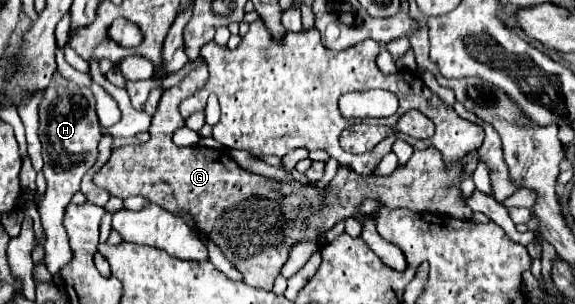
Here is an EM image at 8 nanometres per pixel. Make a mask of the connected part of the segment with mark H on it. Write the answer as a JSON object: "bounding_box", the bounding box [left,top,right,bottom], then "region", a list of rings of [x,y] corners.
{"bounding_box":[38,71,100,275],"region":[[[54,71],[54,77],[50,85],[44,89],[44,99],[38,105],[38,137],[42,143],[42,159],[44,159],[44,177],[48,183],[46,195],[38,205],[38,213],[42,219],[42,227],[46,233],[46,245],[44,245],[44,263],[48,271],[54,275],[58,273],[70,259],[70,243],[66,229],[62,225],[66,205],[70,203],[72,195],[80,191],[80,181],[84,173],[94,165],[98,155],[98,143],[100,143],[100,123],[94,111],[94,95],[88,87],[80,87],[60,75],[60,71]]]}

